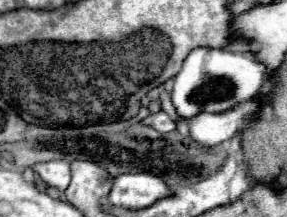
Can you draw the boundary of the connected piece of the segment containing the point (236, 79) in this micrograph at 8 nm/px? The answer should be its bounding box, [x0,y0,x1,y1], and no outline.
[172,49,268,119]

